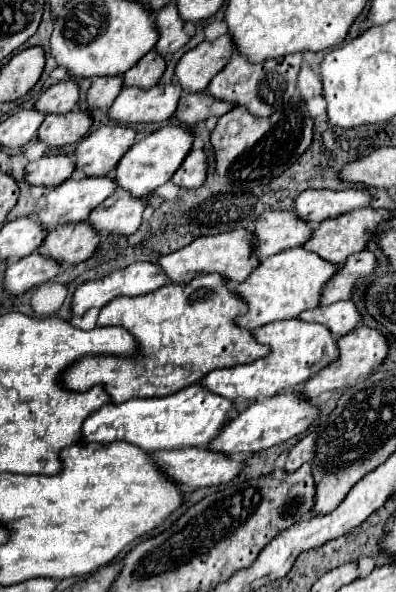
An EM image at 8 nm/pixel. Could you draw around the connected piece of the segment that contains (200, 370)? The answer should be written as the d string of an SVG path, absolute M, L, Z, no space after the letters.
M214 273L194 277L190 283L168 283L138 297L118 297L110 301L104 311L100 309L98 325L120 325L128 329L140 345L140 355L136 359L124 361L120 357L84 357L80 363L74 363L74 367L64 371L64 385L72 391L88 391L102 383L114 403L124 403L132 397L166 397L178 393L188 385L200 383L204 375L214 369L250 363L270 353L270 347L260 345L248 329L236 325L236 317L246 311L248 305L240 295L234 295L234 285L230 279L222 279L222 275Z

